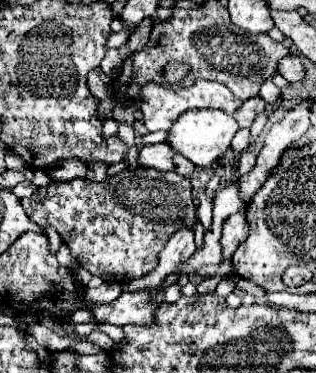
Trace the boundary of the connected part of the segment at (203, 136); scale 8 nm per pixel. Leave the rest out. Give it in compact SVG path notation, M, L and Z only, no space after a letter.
M196 108L196 110L184 112L174 122L174 126L168 132L166 142L170 144L170 148L174 148L182 156L186 156L194 166L208 168L208 166L212 166L212 162L216 162L230 148L230 142L232 142L236 132L238 132L238 124L232 116L228 116L220 110L200 110L200 108Z

